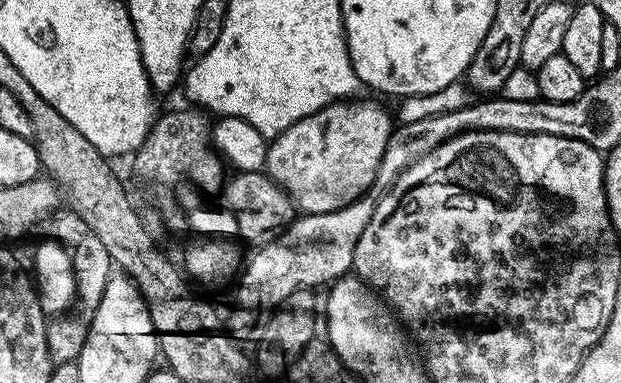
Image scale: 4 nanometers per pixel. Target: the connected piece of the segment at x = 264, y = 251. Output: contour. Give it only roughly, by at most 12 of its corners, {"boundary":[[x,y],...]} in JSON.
{"boundary":[[377,197],[298,216],[254,248],[227,329],[255,343],[297,289],[353,268]]}

